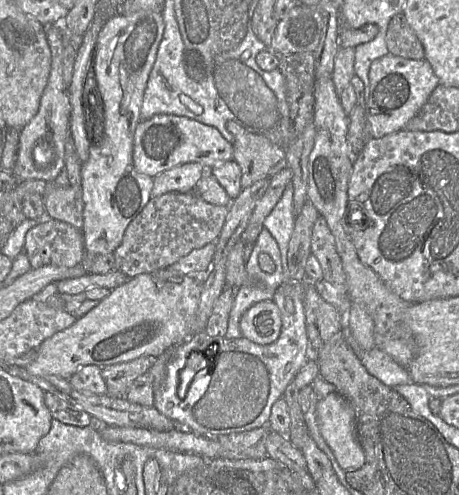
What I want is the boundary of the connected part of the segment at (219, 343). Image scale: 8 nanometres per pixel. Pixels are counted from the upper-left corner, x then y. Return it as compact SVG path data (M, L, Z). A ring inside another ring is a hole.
M290 183L263 222L264 228L279 246L285 270L285 281L271 299L281 313L279 338L274 343L259 345L244 336L236 339L213 338L201 331L173 348L165 380L154 391L153 406L175 421L181 429L203 436L219 436L268 425L272 405L283 397L289 383L311 356L304 302L295 294L293 287L293 282L299 281L290 279L287 267L289 241L296 217L293 197L294 187ZM287 297L294 302L295 310L292 314L285 308Z

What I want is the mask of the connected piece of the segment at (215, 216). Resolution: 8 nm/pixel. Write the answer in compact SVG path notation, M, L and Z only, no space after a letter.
M169 192L151 197L127 226L121 244L114 251L116 269L134 278L170 267L193 250L216 242L228 212L228 206L209 204L195 192Z

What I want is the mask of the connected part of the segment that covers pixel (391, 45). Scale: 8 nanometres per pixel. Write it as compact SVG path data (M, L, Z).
M403 13L392 17L385 40L392 55L414 60L425 59L424 47Z

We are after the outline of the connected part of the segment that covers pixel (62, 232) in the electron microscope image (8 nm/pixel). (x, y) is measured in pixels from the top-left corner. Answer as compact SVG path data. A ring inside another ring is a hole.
M48 216L36 220L38 224L27 231L23 247L32 269L82 263L84 240L80 230Z

